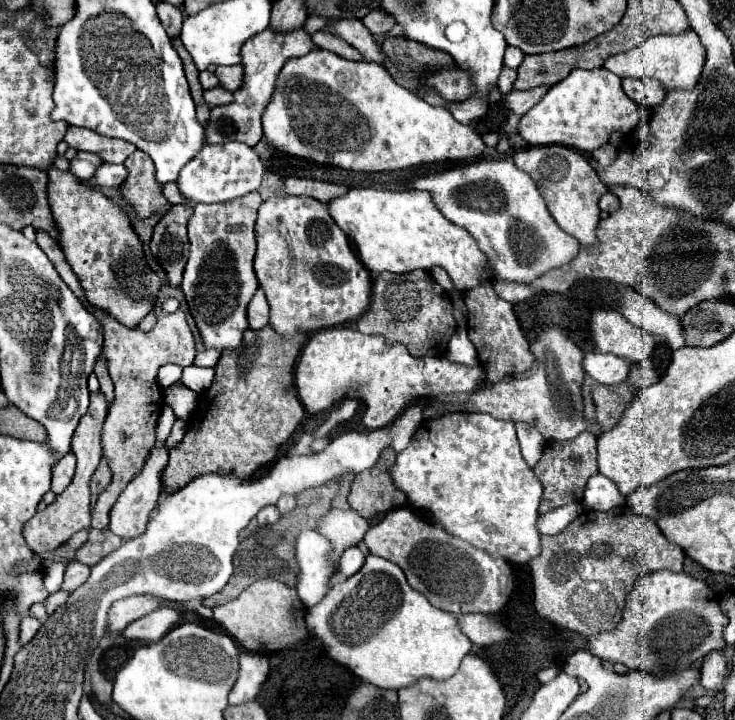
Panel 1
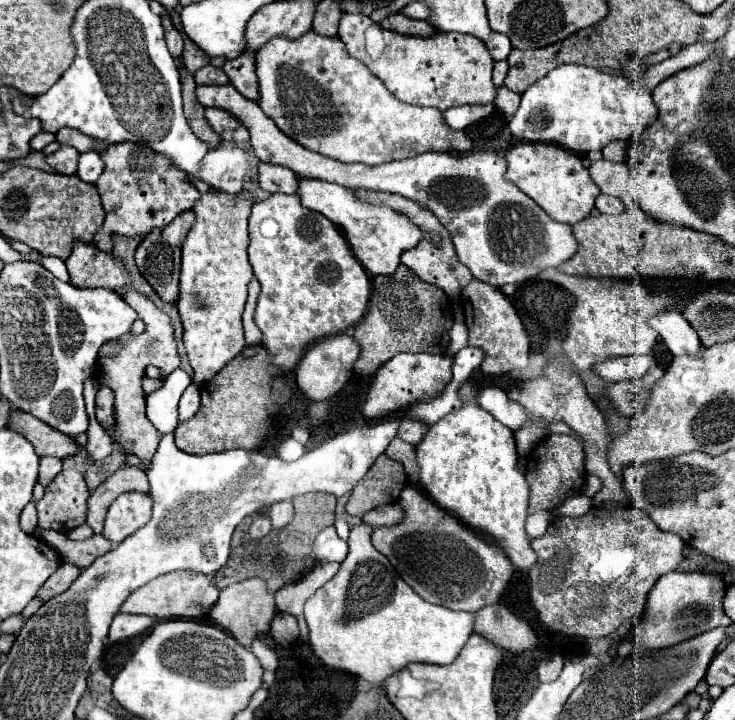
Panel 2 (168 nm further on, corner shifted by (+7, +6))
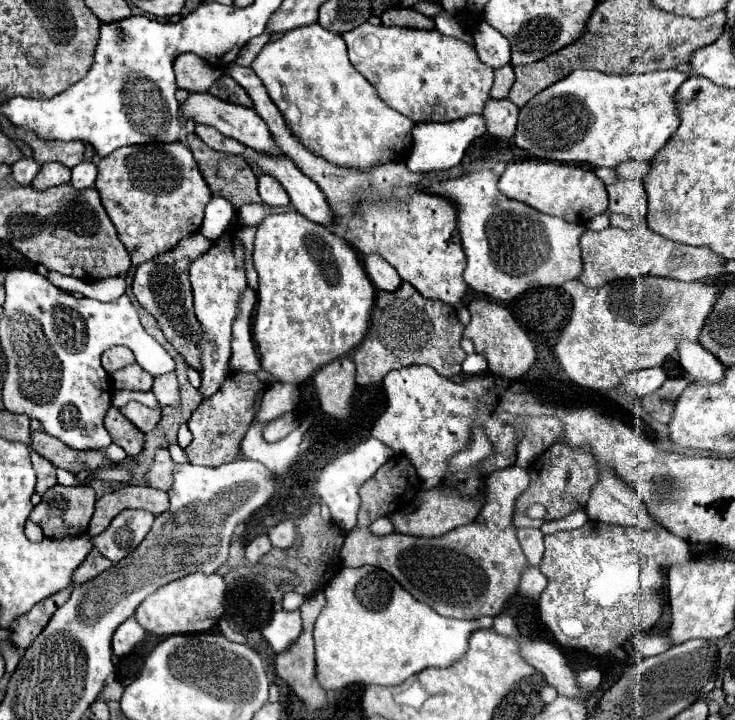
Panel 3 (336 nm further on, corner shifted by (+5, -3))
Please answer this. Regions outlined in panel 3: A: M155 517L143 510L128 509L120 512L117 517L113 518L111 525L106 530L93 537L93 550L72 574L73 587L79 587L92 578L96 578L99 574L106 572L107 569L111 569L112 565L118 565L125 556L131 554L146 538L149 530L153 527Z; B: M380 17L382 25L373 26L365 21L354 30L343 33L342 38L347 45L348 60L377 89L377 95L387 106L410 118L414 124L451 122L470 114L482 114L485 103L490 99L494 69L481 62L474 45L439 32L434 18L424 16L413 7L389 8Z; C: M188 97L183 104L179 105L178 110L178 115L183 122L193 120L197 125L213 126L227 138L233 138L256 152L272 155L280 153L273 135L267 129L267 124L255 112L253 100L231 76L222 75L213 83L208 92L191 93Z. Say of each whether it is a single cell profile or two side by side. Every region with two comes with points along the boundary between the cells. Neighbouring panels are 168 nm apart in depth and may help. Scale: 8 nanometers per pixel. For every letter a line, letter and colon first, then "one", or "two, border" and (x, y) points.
A: two, border (94, 546), (103, 555), (112, 564)
B: two, border (382, 25), (409, 27), (435, 29)
C: two, border (208, 92), (224, 101), (245, 105), (253, 109)

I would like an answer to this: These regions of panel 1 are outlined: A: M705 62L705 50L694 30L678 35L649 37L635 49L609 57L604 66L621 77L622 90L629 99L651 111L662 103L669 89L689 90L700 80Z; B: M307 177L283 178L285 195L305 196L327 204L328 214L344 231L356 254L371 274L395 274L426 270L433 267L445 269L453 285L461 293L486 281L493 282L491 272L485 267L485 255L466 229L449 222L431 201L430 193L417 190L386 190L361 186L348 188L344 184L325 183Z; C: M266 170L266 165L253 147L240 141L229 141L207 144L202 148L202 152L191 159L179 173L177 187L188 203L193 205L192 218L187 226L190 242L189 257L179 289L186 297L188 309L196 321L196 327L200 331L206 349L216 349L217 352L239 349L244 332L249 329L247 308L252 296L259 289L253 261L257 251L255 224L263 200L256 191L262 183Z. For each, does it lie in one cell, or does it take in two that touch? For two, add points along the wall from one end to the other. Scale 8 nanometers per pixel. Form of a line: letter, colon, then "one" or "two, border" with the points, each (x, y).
A: two, border (621, 79), (626, 76), (655, 78), (667, 91)
B: two, border (349, 188), (346, 192), (332, 198), (327, 204)
C: two, border (255, 192), (247, 192), (228, 201), (198, 202), (193, 205)

